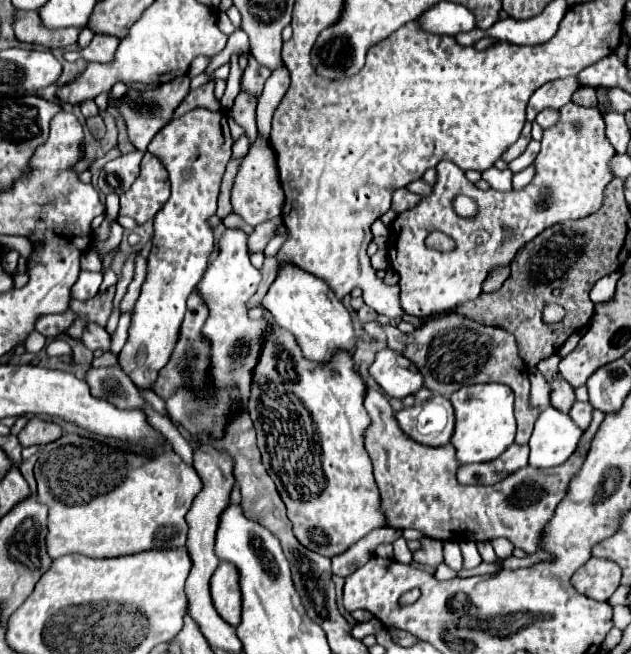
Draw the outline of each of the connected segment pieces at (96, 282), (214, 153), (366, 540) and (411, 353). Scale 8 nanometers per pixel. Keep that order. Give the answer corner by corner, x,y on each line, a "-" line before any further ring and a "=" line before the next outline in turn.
80,271
78,281
72,287
72,297
82,299
90,299
98,293
102,285
102,273
92,273
92,271
=
198,107
164,125
148,145
148,151
154,153
170,173
172,197
154,217
148,277
134,305
128,341
120,351
120,367
138,387
150,389
158,371
166,365
186,311
186,299
206,271
208,255
214,247
208,217
216,213
220,179
230,161
232,143
226,113
212,113
=
392,527
372,529
358,543
354,543
342,555
338,555
338,557
332,559
332,571
336,575
340,575
340,577
348,577
358,567
362,567
370,557
374,557
374,549
380,543
394,543
400,535
402,535
402,531
400,529
392,529
=
452,313
442,319
428,319
428,323
422,325
420,331
416,329
410,335
400,333
396,327
386,333
388,333
388,347
400,351
418,367
418,371
424,377
424,387
430,391
436,391
440,395
450,395
464,385
488,383
490,379
508,385
516,395
516,411
514,411
518,421
516,443
518,445
528,443
534,421
540,415
540,409
534,409
530,405
528,367
520,359
516,341
508,331
504,331
502,327
486,327

